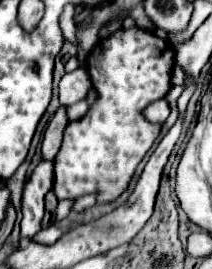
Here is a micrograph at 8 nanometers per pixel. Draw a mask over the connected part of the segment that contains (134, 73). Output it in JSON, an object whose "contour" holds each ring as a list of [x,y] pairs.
{"contour":[[[122,28],[94,46],[94,50],[86,58],[86,70],[90,74],[94,90],[98,92],[98,100],[84,118],[70,122],[64,130],[62,148],[54,158],[54,192],[60,200],[98,192],[98,202],[110,202],[126,190],[138,162],[150,150],[160,132],[160,126],[150,124],[144,118],[142,110],[150,102],[166,96],[166,92],[170,90],[172,64],[174,64],[174,52],[170,48],[170,42],[160,40],[152,32],[140,28],[130,28],[130,30]]]}

